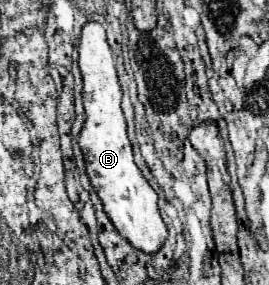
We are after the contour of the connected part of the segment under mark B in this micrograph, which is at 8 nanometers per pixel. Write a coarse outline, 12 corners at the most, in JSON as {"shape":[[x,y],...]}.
{"shape":[[82,27],[90,185],[116,231],[156,253],[168,231],[132,159],[106,31]]}

